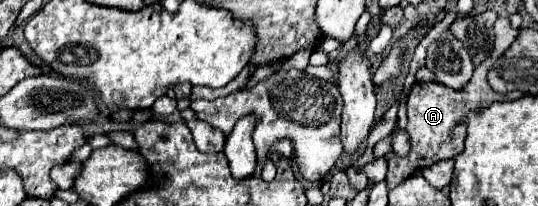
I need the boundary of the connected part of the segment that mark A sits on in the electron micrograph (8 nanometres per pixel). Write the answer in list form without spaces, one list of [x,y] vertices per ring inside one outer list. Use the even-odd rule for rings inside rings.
[[[498,19],[494,25],[494,51],[492,51],[492,55],[488,59],[484,59],[480,65],[476,65],[472,79],[460,91],[448,89],[446,85],[436,83],[436,81],[414,83],[410,97],[408,97],[408,127],[406,127],[412,147],[410,147],[408,157],[398,157],[396,153],[386,153],[386,157],[388,157],[388,173],[386,173],[388,189],[394,189],[396,185],[400,185],[414,169],[430,167],[442,159],[452,159],[456,153],[460,153],[460,149],[464,149],[466,125],[460,125],[458,121],[470,109],[490,105],[492,101],[512,101],[512,99],[518,99],[522,95],[520,91],[512,91],[508,95],[496,93],[486,81],[486,71],[490,69],[490,65],[494,65],[499,59],[500,53],[504,53],[504,49],[508,49],[508,45],[514,41],[514,37],[516,37],[516,29],[512,29],[510,21]]]

